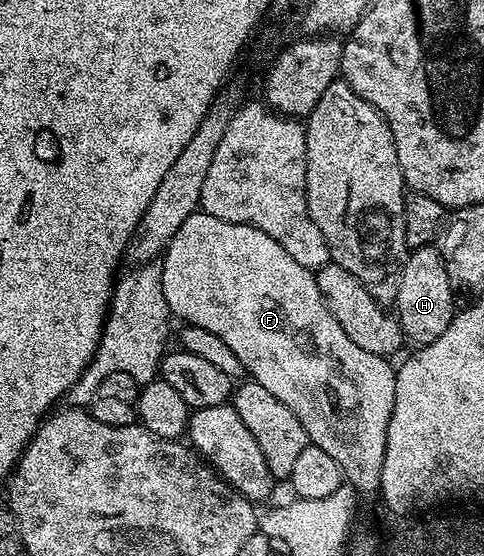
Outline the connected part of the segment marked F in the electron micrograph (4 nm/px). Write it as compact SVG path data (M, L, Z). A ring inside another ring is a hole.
M197 211L178 228L163 254L162 291L173 315L179 320L181 317L181 322L218 335L242 359L245 374L262 383L274 399L286 403L298 415L298 423L306 427L309 442L333 457L344 472L345 482L357 494L375 494L379 490L390 415L394 411L396 369L388 366L385 358L362 351L346 335L342 323L329 311L322 291L318 291L313 270L294 263L294 258L279 243L274 243L266 231L242 223L226 223L226 219L214 219L214 215Z

